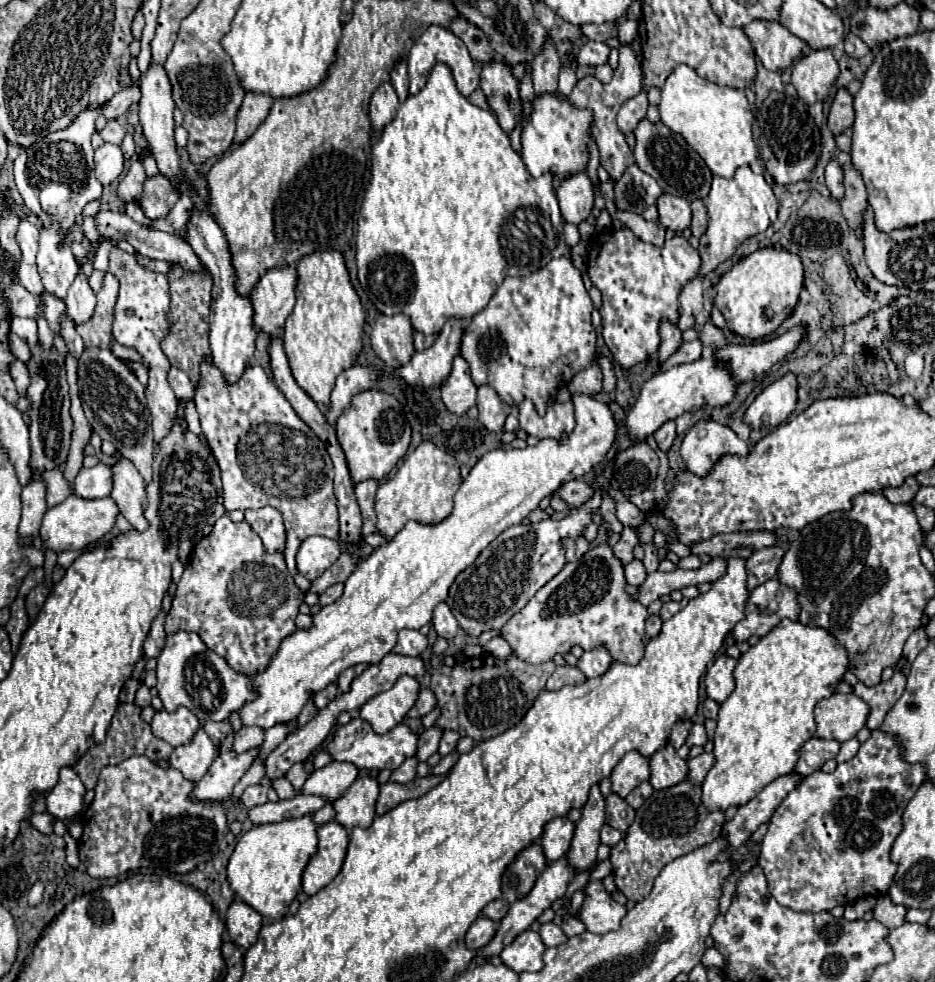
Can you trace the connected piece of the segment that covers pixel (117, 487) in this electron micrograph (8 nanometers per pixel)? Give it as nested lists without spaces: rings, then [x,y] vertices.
[[[115,452],[117,462],[111,466],[113,474],[113,490],[111,498],[117,502],[119,512],[129,520],[135,530],[147,530],[147,520],[143,518],[143,510],[147,506],[145,482],[137,468],[121,454]]]

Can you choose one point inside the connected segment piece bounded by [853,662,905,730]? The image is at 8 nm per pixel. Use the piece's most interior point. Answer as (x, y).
(882, 698)

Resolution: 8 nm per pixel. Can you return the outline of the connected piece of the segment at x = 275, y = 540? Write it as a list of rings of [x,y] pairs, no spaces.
[[[263,506],[263,508],[257,508],[257,510],[245,510],[245,522],[249,522],[251,528],[261,536],[267,552],[283,550],[285,528],[283,528],[281,512],[277,508]]]

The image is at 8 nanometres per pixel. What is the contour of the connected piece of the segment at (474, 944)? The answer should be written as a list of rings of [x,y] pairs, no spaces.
[[[479,916],[475,920],[475,924],[469,928],[469,932],[465,934],[465,942],[467,942],[469,948],[481,950],[491,942],[491,938],[495,936],[497,930],[499,930],[499,922],[497,920],[491,920],[487,916]]]

